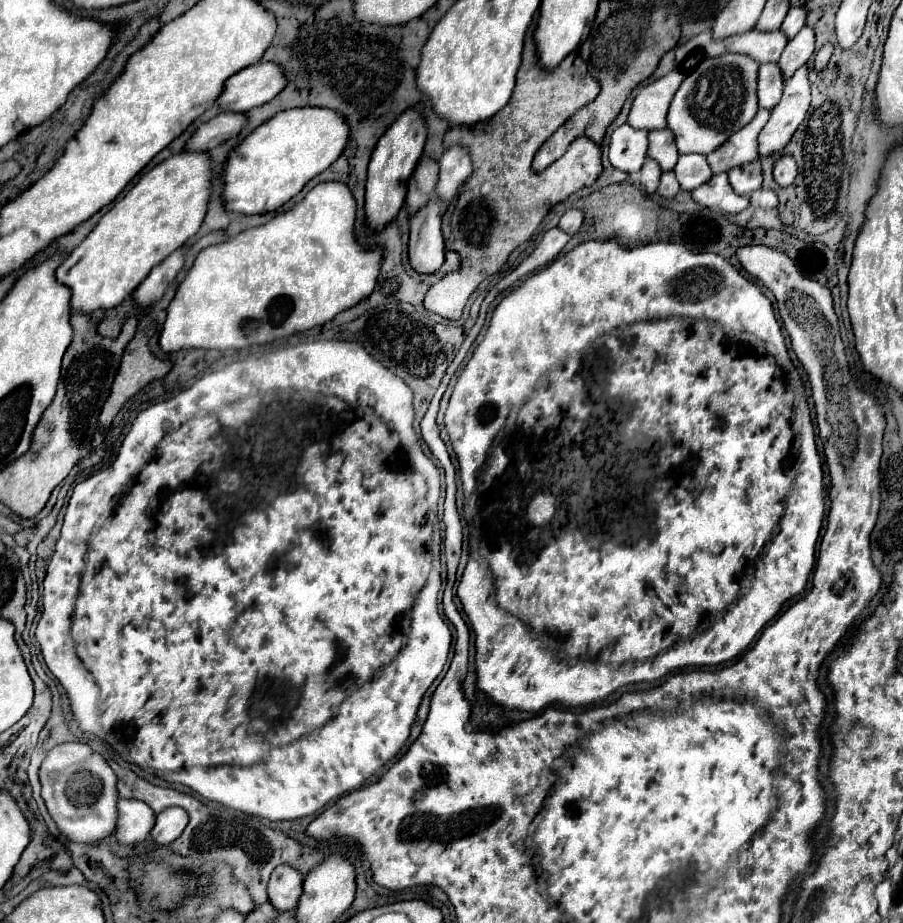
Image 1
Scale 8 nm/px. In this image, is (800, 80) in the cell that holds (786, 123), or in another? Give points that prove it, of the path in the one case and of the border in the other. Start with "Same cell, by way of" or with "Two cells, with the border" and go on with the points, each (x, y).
Same cell, by way of (803, 97)

